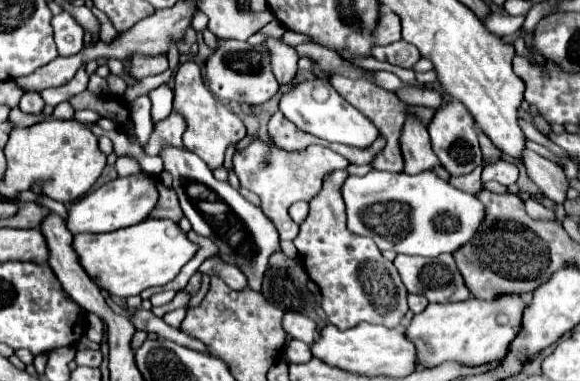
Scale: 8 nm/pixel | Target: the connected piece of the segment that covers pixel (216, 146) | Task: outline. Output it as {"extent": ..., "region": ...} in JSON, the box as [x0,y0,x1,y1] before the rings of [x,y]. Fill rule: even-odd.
{"extent":[174,61,246,169],"region":[[[186,61],[178,67],[176,75],[176,87],[174,87],[174,111],[182,113],[188,129],[184,133],[184,147],[192,153],[196,153],[204,163],[208,163],[210,169],[218,169],[224,163],[224,151],[228,149],[228,145],[240,141],[246,137],[246,127],[242,123],[242,119],[232,113],[232,109],[228,105],[224,105],[222,101],[218,101],[210,89],[204,85],[202,79],[202,67],[194,61]]]}

